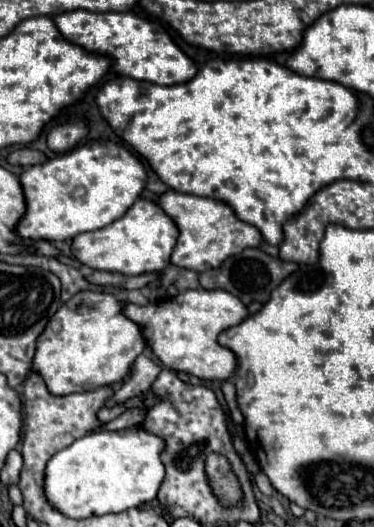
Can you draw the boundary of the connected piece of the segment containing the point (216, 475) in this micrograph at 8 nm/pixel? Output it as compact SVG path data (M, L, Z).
M212 453L206 461L206 473L210 477L212 489L218 497L222 497L224 503L234 505L242 499L242 491L238 485L238 479L232 475L230 471L230 463L226 461L226 457Z

